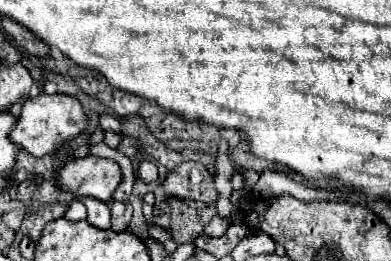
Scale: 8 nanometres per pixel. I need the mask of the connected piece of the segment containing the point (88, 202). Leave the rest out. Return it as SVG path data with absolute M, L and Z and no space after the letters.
M84 199L84 205L88 207L88 223L98 229L110 229L110 209L104 203L98 203L96 199Z

